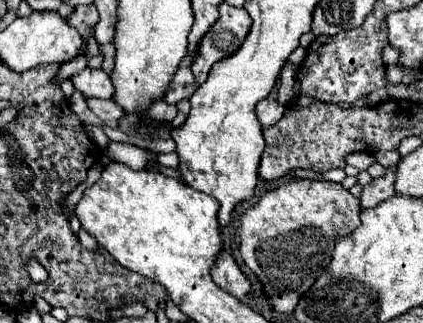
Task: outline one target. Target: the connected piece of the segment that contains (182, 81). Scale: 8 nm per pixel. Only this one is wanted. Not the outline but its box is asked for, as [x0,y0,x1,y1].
[164,59,198,103]

